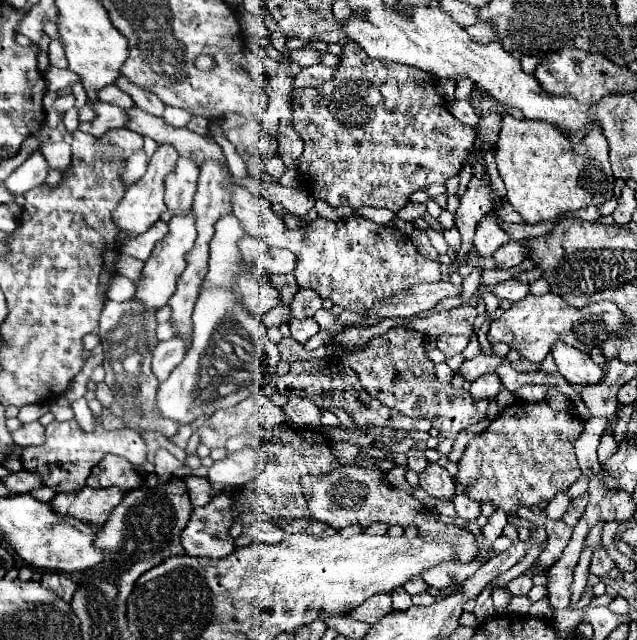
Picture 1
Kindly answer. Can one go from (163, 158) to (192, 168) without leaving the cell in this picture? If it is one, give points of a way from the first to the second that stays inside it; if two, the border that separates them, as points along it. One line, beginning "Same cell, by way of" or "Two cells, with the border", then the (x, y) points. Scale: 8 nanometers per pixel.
Two cells, with the border (169, 210), (165, 202), (166, 179), (176, 168), (180, 155)

